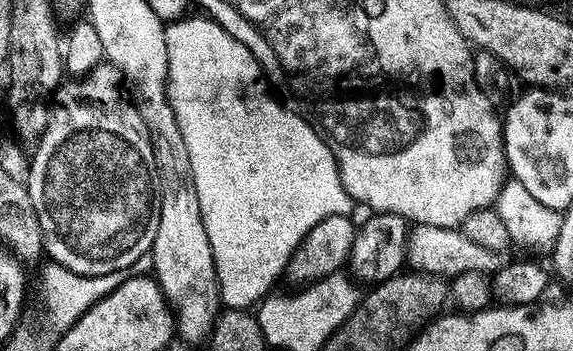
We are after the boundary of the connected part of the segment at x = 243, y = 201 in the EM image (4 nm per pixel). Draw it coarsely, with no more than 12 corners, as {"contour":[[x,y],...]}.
{"contour":[[222,22],[165,27],[167,100],[219,283],[258,304],[339,171]]}

